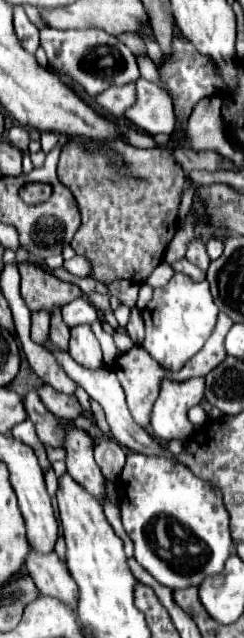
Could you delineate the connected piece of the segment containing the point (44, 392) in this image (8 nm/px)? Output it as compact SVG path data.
M42 384L36 388L38 390L38 396L42 398L44 406L56 416L56 418L68 418L68 420L74 420L82 414L82 406L80 402L76 400L76 396L68 396L68 394L62 394L58 390L54 390L52 386L48 384Z

